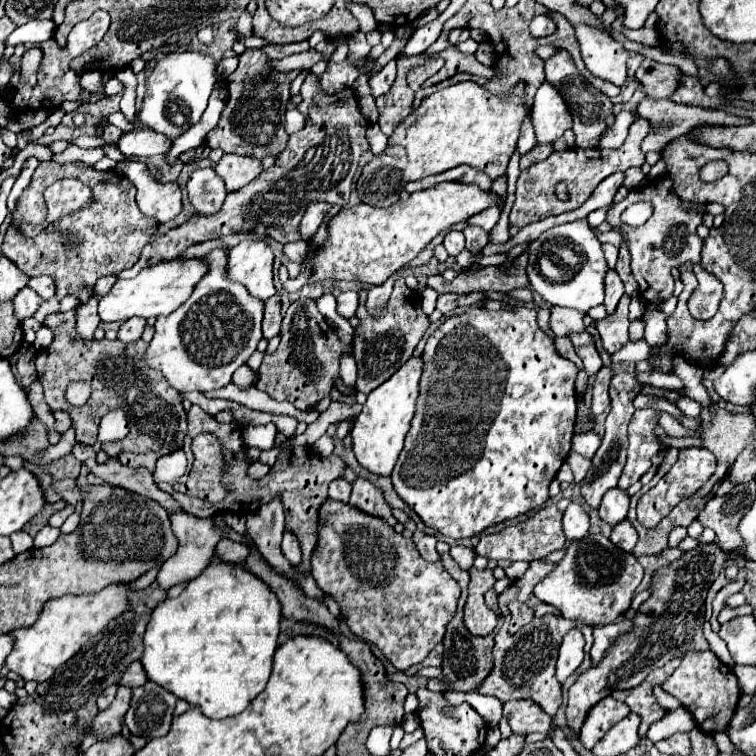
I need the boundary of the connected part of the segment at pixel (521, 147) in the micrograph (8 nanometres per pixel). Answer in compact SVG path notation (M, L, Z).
M527 119L525 125L521 127L521 137L519 137L519 143L517 143L517 151L519 151L521 155L525 155L525 153L529 153L533 147L535 147L535 133L533 133L531 121Z

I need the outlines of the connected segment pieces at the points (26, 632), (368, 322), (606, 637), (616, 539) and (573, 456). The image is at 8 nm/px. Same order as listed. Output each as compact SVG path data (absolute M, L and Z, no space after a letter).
M113 583L97 593L49 599L31 627L19 627L11 631L13 651L9 653L5 663L11 667L13 673L23 677L25 681L47 681L55 673L55 669L69 661L91 637L95 637L113 619L117 619L129 609L131 593L133 589L129 587L129 583Z
M399 277L395 281L391 299L387 309L383 311L381 317L371 317L365 311L365 299L367 299L367 291L359 291L359 307L357 307L357 317L359 317L359 325L355 327L355 339L353 339L353 353L357 359L357 391L363 393L371 393L375 387L379 387L393 371L399 369L401 363L405 363L411 355L415 345L419 343L419 339L423 337L423 333L429 327L429 317L423 313L421 309L421 295L417 291L411 291L405 285L405 277Z
M621 621L621 623L609 623L609 625L595 625L593 627L593 637L595 637L595 643L591 647L591 659L593 659L593 665L597 665L597 661L603 657L605 649L625 631L631 629L631 621Z
M625 519L625 521L621 521L621 523L617 523L617 525L613 527L613 533L611 533L609 539L611 539L619 549L631 551L633 545L637 543L637 531L635 531L635 527L631 525L631 521Z
M569 453L567 463L569 463L569 465L571 465L571 469L573 469L575 483L581 483L581 481L585 479L585 475L587 475L589 467L591 467L591 459L581 457L581 455L577 455L577 453Z

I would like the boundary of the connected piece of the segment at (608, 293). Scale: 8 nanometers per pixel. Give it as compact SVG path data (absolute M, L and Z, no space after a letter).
M615 269L607 271L607 277L605 277L605 301L603 301L603 305L607 307L607 313L613 313L613 309L617 307L623 293L625 293L623 291L623 281L615 273Z

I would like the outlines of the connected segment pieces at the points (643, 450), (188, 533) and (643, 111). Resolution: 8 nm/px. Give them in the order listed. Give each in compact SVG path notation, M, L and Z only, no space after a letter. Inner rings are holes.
M645 407L637 409L629 423L629 449L627 449L627 465L619 477L619 487L627 489L651 467L651 457L659 451L669 449L655 429L659 427L659 409Z
M173 511L169 513L169 519L171 519L171 529L173 529L173 535L179 539L179 547L177 547L177 553L171 555L163 567L159 569L159 575L157 575L157 583L161 585L161 589L169 589L173 585L179 585L179 583L187 583L191 579L195 579L207 565L209 565L209 557L213 557L213 549L217 545L217 541L223 539L223 531L215 525L215 519L213 517L197 517L193 513L187 513L187 511Z
M643 97L638 104L637 111L639 115L647 117L651 123L649 135L645 137L645 143L643 143L643 151L645 153L649 153L649 151L663 151L663 147L671 139L688 133L691 127L697 127L699 123L717 123L717 125L747 125L747 123L751 123L749 117L737 117L737 115L731 115L731 113L727 113L723 109L705 109L705 107L675 103L671 99L655 101L655 99Z

